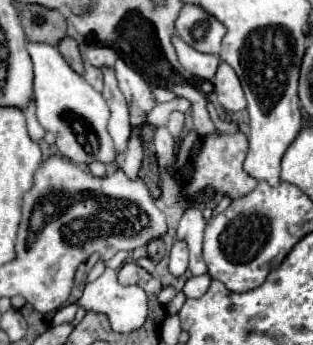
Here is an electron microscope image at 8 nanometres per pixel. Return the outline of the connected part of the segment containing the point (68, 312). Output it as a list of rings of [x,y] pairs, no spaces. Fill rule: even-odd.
[[[73,303],[73,305],[65,305],[65,307],[61,307],[55,315],[53,315],[53,325],[61,325],[61,323],[71,323],[73,321],[73,317],[75,317],[75,313],[77,313],[77,305]]]

